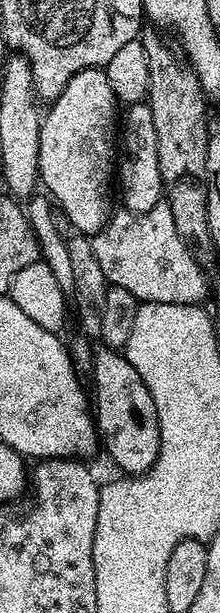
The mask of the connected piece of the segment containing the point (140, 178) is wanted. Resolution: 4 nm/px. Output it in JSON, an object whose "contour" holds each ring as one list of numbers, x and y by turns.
{"contour":[[143,100,129,103,125,110,120,118,120,157,116,162,116,182,122,185,121,205,132,213,146,213,164,198,160,160,156,156,156,128,152,125,152,108,149,101]]}

